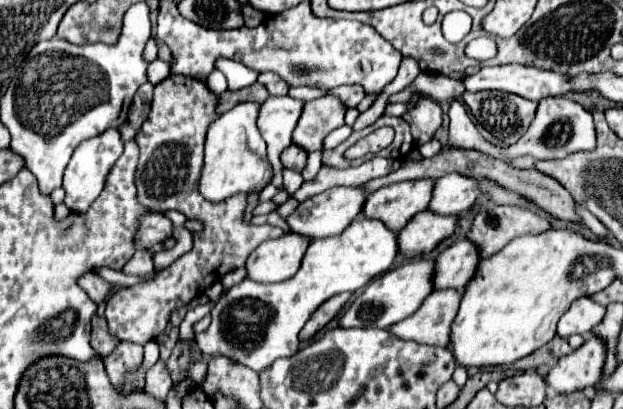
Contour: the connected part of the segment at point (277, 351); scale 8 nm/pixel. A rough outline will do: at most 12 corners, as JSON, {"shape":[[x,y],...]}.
{"shape":[[355,218],[295,276],[223,292],[203,354],[259,372],[299,350],[311,314],[389,270],[397,234]]}

